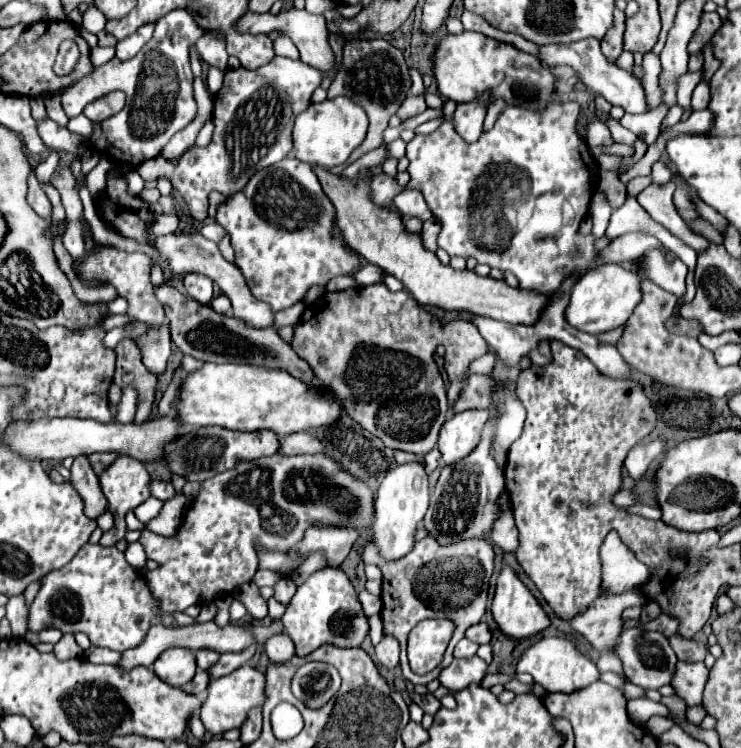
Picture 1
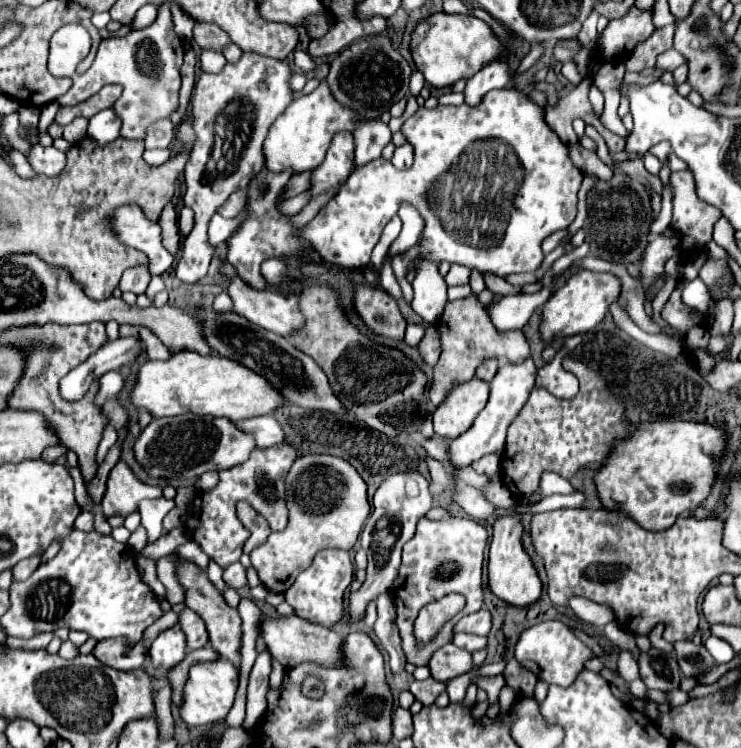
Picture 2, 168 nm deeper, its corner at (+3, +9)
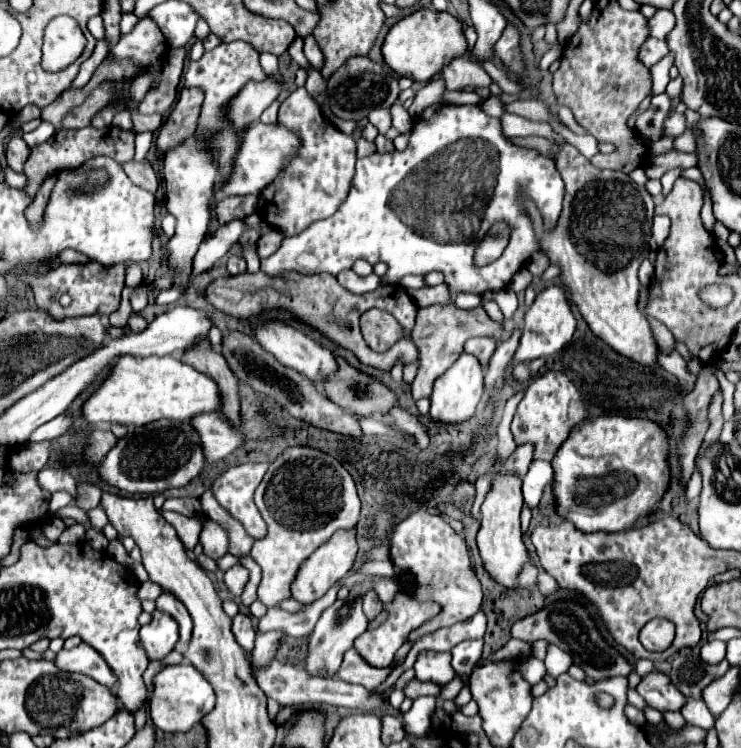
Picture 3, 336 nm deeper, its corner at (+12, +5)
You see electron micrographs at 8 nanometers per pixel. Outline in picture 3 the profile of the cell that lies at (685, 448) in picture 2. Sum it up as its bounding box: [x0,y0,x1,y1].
[552,416,668,532]

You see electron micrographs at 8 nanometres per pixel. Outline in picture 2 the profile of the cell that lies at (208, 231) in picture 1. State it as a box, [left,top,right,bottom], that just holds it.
[179,208,195,236]

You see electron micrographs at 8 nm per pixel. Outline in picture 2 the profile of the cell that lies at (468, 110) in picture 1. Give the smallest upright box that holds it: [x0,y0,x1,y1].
[463,62,509,106]

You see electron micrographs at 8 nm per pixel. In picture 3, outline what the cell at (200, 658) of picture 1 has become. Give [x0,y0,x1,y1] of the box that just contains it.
[156,592,192,648]

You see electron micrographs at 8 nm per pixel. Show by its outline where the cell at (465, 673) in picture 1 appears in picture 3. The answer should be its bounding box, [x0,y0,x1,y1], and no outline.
[414,650,456,686]

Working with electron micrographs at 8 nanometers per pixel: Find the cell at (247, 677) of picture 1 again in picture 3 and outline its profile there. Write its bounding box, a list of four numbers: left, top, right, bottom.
[150,664,214,732]

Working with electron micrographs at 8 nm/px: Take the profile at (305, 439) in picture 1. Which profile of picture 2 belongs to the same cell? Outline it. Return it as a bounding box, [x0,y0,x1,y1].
[237,416,285,448]

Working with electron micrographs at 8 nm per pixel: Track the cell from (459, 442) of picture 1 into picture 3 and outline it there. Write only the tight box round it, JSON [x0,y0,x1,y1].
[430,352,484,422]

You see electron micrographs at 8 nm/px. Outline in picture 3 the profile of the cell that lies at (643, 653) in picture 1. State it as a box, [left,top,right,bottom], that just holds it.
[636,672,686,712]

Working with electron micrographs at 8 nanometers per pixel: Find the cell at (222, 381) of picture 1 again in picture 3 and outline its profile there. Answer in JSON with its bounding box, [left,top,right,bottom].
[82,356,220,426]

